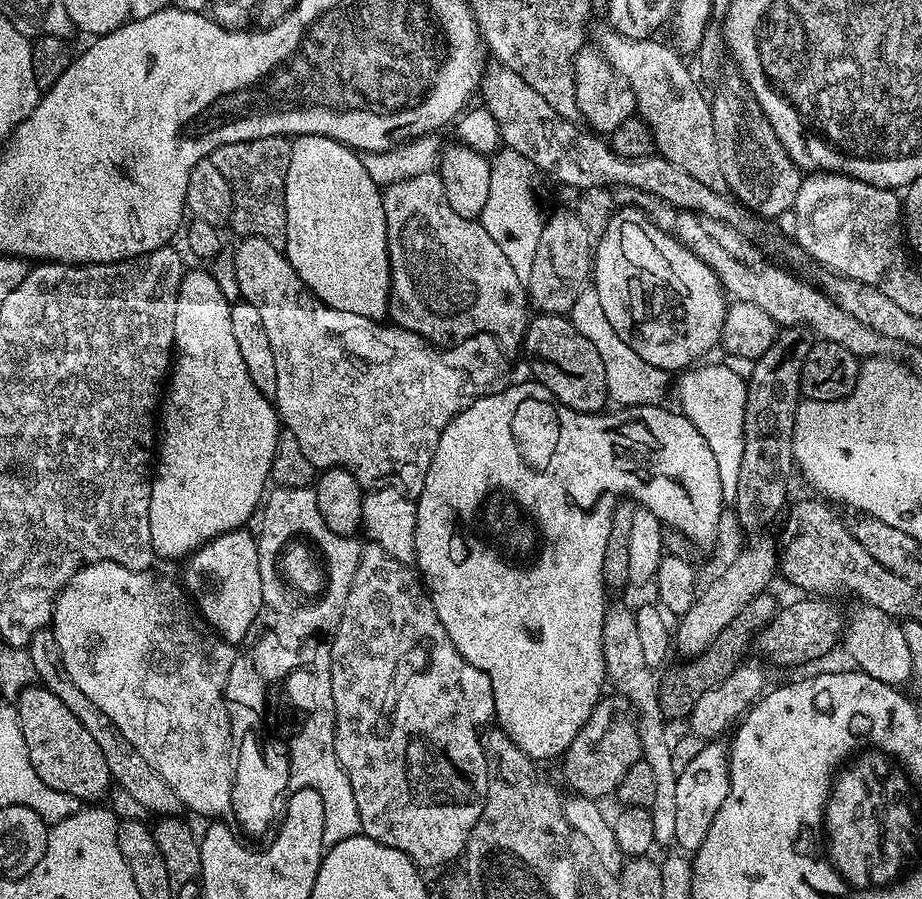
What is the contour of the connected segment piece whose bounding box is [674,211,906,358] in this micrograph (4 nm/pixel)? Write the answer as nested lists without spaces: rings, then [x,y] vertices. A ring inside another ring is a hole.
[[[678,211],[678,226],[674,235],[695,256],[702,258],[702,262],[706,262],[706,266],[710,266],[710,270],[714,270],[714,274],[723,285],[725,293],[732,300],[754,302],[754,306],[758,306],[762,310],[766,310],[766,314],[770,314],[770,318],[776,325],[799,326],[808,332],[809,330],[817,332],[815,335],[819,339],[838,342],[838,346],[846,346],[846,350],[850,350],[850,354],[854,354],[857,358],[869,356],[903,357],[902,354],[906,352],[906,348],[899,340],[891,340],[878,334],[878,330],[870,330],[870,326],[858,322],[858,318],[854,318],[854,314],[846,314],[846,310],[842,310],[842,306],[835,304],[827,293],[820,291],[809,281],[807,284],[804,278],[793,274],[787,267],[759,268],[746,262],[738,262],[738,258],[732,257],[706,231],[704,221],[705,217],[698,212]]]

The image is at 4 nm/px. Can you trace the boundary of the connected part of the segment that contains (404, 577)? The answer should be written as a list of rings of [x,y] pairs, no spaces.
[[[371,542],[365,543],[360,550],[358,570],[354,570],[354,578],[348,587],[342,618],[336,624],[336,631],[331,633],[330,640],[332,649],[329,650],[328,656],[332,661],[326,665],[326,676],[328,680],[332,679],[330,708],[336,722],[336,757],[346,787],[354,790],[354,802],[358,802],[361,833],[374,842],[382,842],[382,846],[402,850],[402,854],[406,854],[421,870],[450,863],[455,856],[457,859],[463,853],[470,838],[470,830],[474,830],[484,809],[488,797],[488,767],[484,747],[480,741],[481,733],[478,728],[476,732],[476,720],[468,709],[468,692],[464,689],[464,672],[466,673],[464,659],[462,654],[458,654],[454,642],[450,642],[450,634],[446,634],[446,626],[442,626],[421,577],[409,565],[398,562],[398,558],[390,558],[390,554],[382,550],[382,546]]]

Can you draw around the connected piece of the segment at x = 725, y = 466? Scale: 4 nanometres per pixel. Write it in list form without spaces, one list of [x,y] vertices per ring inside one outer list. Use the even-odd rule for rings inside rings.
[[[723,362],[716,364],[705,363],[703,366],[692,366],[687,370],[679,373],[678,379],[675,381],[674,392],[676,388],[676,396],[680,399],[678,404],[679,411],[683,412],[684,417],[690,422],[694,422],[694,426],[702,438],[706,438],[706,446],[710,446],[710,450],[714,450],[714,458],[718,462],[718,474],[722,478],[722,486],[724,487],[725,497],[732,498],[736,493],[736,483],[738,482],[739,466],[742,464],[743,454],[743,418],[746,414],[746,398],[748,386],[746,381],[740,378],[733,371],[728,370]]]

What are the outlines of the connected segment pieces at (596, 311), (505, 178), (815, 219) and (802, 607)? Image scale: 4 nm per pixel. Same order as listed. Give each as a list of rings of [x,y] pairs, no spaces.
[[[589,286],[578,294],[578,302],[574,302],[570,313],[572,324],[590,342],[594,342],[594,350],[602,357],[602,366],[606,366],[606,386],[608,387],[609,397],[613,401],[617,400],[620,406],[635,406],[638,404],[654,404],[663,401],[664,391],[669,391],[670,376],[658,366],[650,366],[650,362],[640,360],[638,354],[633,352],[632,347],[610,326],[602,306],[598,302],[598,294],[595,287]]]
[[[504,146],[495,153],[491,169],[490,194],[487,195],[479,222],[486,234],[490,234],[490,238],[494,238],[494,243],[502,249],[502,254],[506,254],[510,266],[514,266],[514,274],[527,282],[530,266],[534,266],[534,254],[538,254],[538,238],[542,238],[545,222],[545,217],[540,216],[540,208],[536,205],[532,184],[528,181],[530,165],[513,148]]]
[[[814,172],[805,175],[800,181],[800,189],[796,195],[796,203],[794,211],[797,216],[797,232],[794,235],[795,243],[799,244],[802,250],[806,250],[808,256],[818,263],[821,269],[835,272],[837,276],[845,276],[851,280],[857,280],[863,284],[873,286],[879,285],[881,278],[886,274],[886,270],[893,267],[897,263],[896,251],[900,248],[900,240],[902,244],[902,200],[899,195],[891,188],[879,188],[873,184],[859,180],[854,176],[844,176],[841,172]]]
[[[800,598],[789,608],[781,607],[776,617],[761,632],[757,632],[754,637],[755,651],[760,651],[759,655],[765,661],[773,660],[776,664],[781,664],[784,668],[796,668],[799,664],[808,664],[811,660],[820,660],[823,656],[831,654],[841,643],[846,627],[845,613],[840,613],[835,608],[833,601],[828,598]]]

